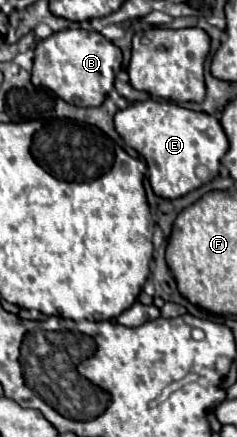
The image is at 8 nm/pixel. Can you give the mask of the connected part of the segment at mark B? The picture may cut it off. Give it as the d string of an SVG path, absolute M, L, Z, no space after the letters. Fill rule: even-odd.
M64 29L52 33L48 39L42 39L36 45L32 83L54 91L60 99L72 105L98 107L114 87L114 79L120 67L122 51L104 35L84 29Z

